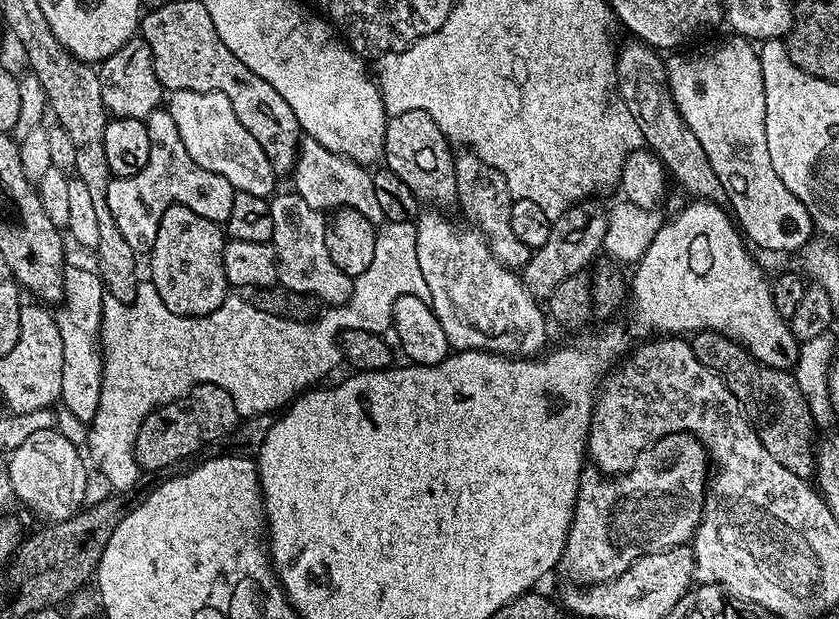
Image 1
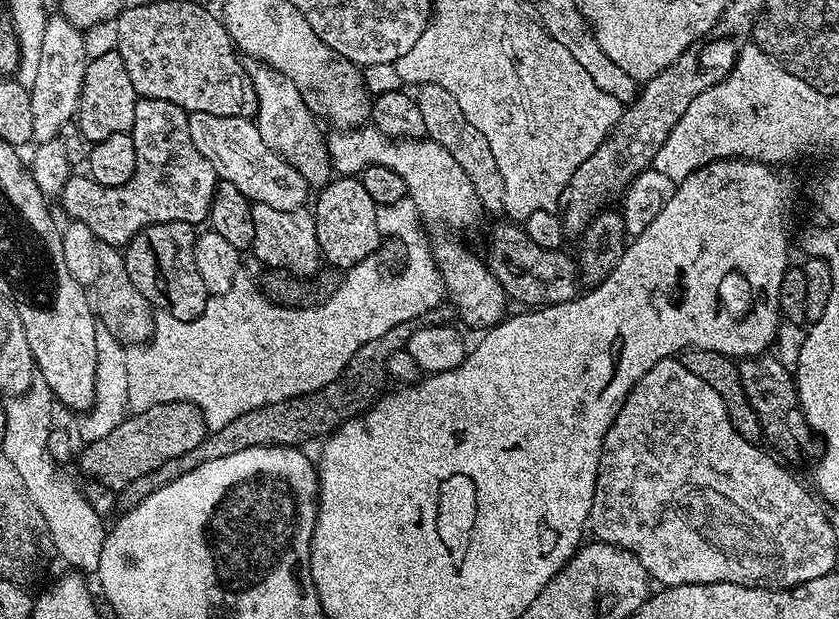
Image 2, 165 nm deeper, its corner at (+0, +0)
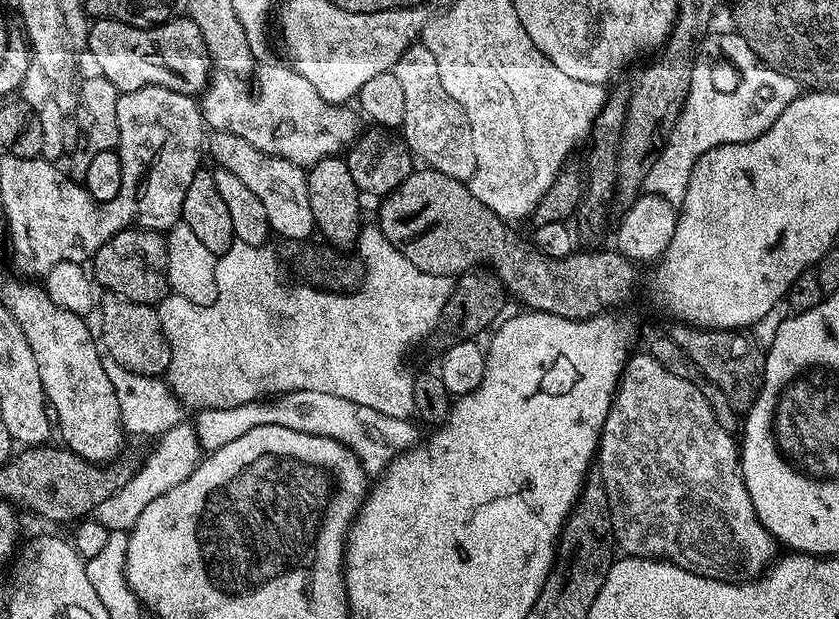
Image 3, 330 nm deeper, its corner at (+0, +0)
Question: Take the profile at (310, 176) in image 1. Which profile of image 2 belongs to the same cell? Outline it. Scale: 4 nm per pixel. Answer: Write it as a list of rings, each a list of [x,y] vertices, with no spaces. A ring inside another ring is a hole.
[[[252,62],[246,68],[252,79],[254,94],[258,94],[258,110],[254,123],[258,134],[262,134],[262,142],[270,146],[270,150],[283,158],[290,167],[298,170],[308,183],[309,189],[319,190],[333,179],[334,169],[328,153],[328,141],[325,133],[320,133],[317,117],[310,111],[304,96],[295,88],[281,72],[274,72],[266,64]]]

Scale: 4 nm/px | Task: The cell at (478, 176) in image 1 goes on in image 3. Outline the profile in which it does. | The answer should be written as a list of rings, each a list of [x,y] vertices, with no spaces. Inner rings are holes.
[[[422,42],[414,43],[401,54],[391,71],[404,91],[406,118],[402,125],[402,139],[413,157],[417,161],[424,160],[420,162],[450,178],[471,181],[476,173],[474,134],[470,134],[470,122],[462,106],[446,94],[442,78],[438,78],[438,61],[434,54],[430,54]]]

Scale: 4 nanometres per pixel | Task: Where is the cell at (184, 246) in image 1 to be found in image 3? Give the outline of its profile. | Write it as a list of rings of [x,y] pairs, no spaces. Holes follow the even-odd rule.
[[[124,228],[96,251],[90,261],[90,272],[95,283],[111,295],[123,296],[135,304],[159,305],[169,295],[167,239],[159,231],[150,228]]]

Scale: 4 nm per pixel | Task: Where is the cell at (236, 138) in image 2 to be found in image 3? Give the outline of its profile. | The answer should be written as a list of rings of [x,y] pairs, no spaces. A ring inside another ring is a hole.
[[[213,131],[207,141],[206,148],[210,156],[212,152],[213,158],[217,160],[215,163],[219,167],[230,170],[230,174],[242,178],[242,182],[246,182],[246,187],[252,191],[254,198],[258,198],[262,202],[262,206],[266,210],[269,229],[275,235],[277,232],[278,235],[285,236],[288,240],[305,239],[304,241],[309,239],[308,235],[313,235],[316,223],[314,222],[314,214],[310,210],[310,194],[308,193],[308,178],[305,169],[277,156],[266,154],[262,150],[250,146],[250,142],[246,142],[246,138],[238,138],[238,134],[230,134],[229,132]]]

